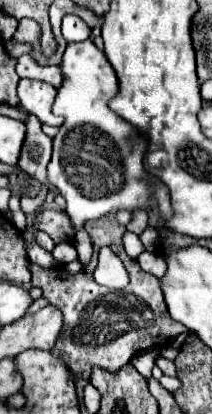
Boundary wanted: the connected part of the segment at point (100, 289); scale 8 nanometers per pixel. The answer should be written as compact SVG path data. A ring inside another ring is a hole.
M115 211L111 215L105 215L103 219L95 219L87 223L85 231L89 233L93 243L93 257L91 257L91 263L81 273L70 274L63 267L59 267L59 271L51 271L39 265L31 265L33 287L41 287L43 297L49 299L51 305L63 311L65 323L53 353L67 361L69 369L75 373L81 385L87 385L91 381L91 371L95 367L115 373L119 371L119 367L129 363L129 359L137 355L137 351L167 347L177 335L187 331L185 325L171 319L163 299L163 291L159 287L159 279L145 273L137 265L137 261L125 253L121 245L121 237L127 229L117 223ZM105 245L119 255L119 259L123 261L129 273L131 281L123 291L115 291L115 289L97 285L93 281L93 269L97 267L97 253ZM157 337L163 337L165 341L155 341Z

